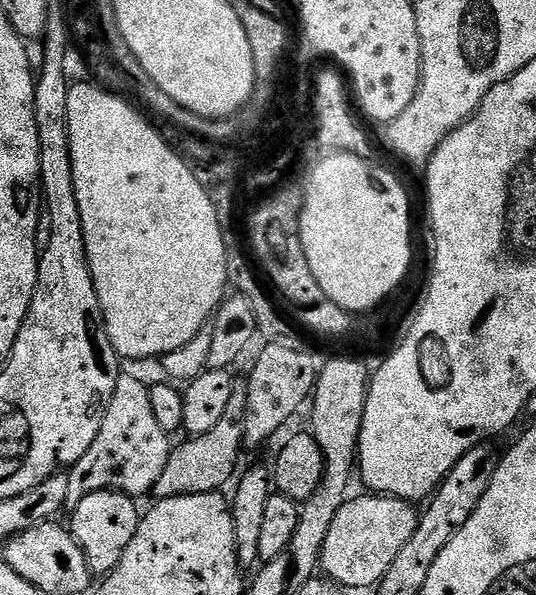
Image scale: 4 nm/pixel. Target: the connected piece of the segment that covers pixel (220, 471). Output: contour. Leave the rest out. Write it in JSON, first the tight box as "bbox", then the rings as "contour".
{"bbox":[154,383,247,500],"contour":[[[237,383],[230,394],[230,406],[226,406],[226,414],[222,414],[222,422],[218,422],[214,430],[206,430],[206,434],[185,439],[185,444],[177,443],[173,447],[166,462],[166,470],[162,470],[162,478],[158,478],[154,489],[156,500],[190,494],[210,494],[227,489],[227,484],[233,483],[237,475],[236,467],[240,464],[240,452],[244,448],[247,393],[247,383]]]}

